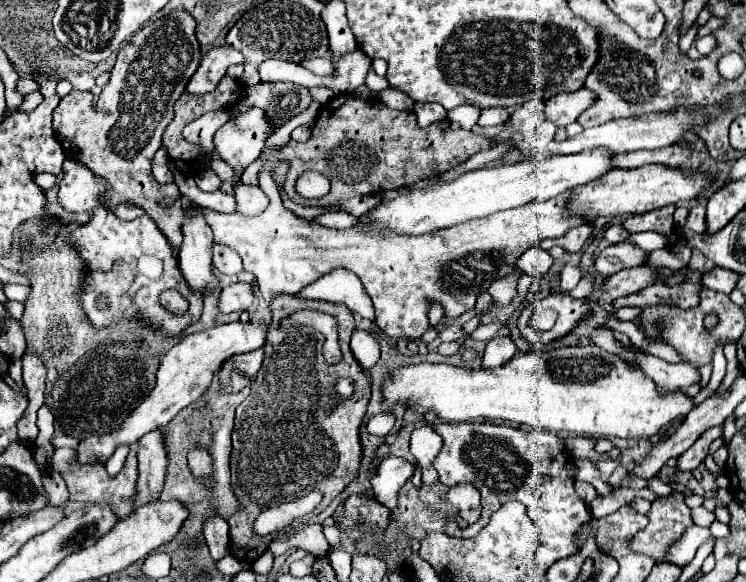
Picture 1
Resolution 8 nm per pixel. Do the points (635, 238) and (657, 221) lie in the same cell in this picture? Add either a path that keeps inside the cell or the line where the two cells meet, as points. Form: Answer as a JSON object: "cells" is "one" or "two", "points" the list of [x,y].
{"cells":"two","points":[[631,233],[653,231],[661,233],[662,235],[665,235],[670,239]]}

